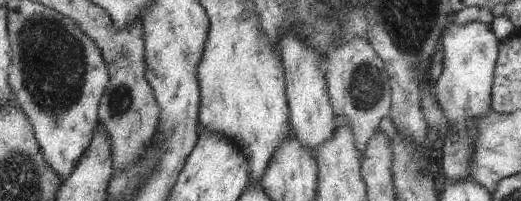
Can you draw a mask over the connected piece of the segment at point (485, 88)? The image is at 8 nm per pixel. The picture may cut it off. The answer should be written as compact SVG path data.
M451 16L449 26L445 28L439 48L443 50L443 70L441 78L435 82L433 92L435 100L443 108L451 128L455 128L455 136L451 142L445 142L443 146L443 158L441 158L441 172L445 180L467 180L469 178L469 142L467 138L475 126L475 118L487 114L491 110L491 86L493 86L493 72L499 56L499 40L495 38L491 24L485 24L485 20L467 22L467 24L455 24L455 16Z

